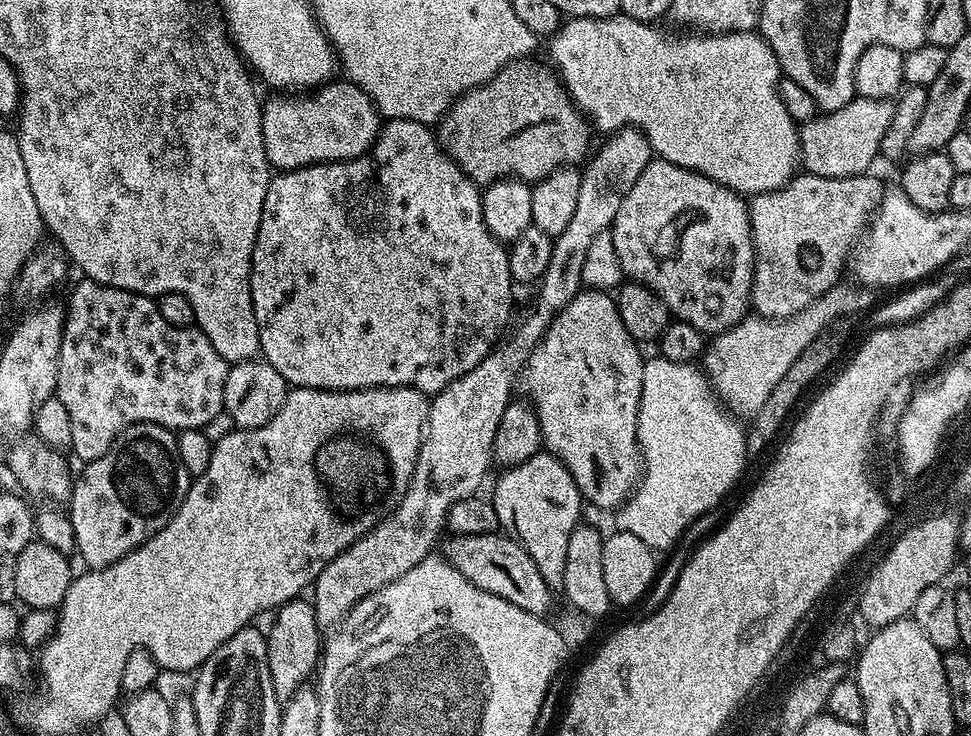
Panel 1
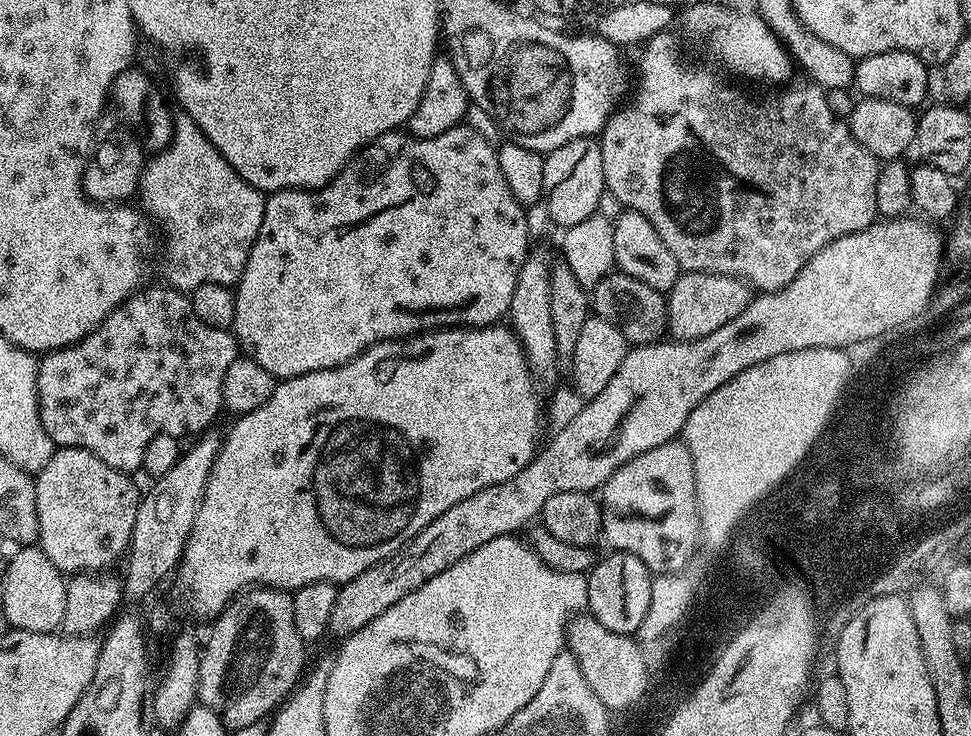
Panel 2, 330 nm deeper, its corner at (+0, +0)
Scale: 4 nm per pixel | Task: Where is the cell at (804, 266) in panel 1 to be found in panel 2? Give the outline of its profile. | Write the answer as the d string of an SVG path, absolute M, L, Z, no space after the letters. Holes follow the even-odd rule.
M684 272L666 294L668 332L678 340L697 340L706 334L714 334L714 330L718 330L718 326L726 326L730 318L738 318L753 298L753 289L736 276L723 276L717 272Z

